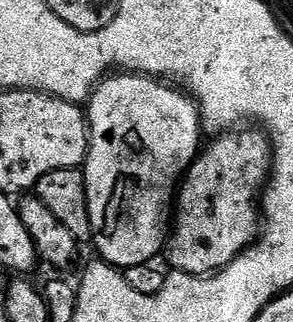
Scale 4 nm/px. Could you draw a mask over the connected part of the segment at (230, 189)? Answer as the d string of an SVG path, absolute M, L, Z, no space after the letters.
M245 127L240 131L226 131L214 136L210 141L213 142L210 145L208 142L198 152L197 158L189 166L175 194L175 216L171 221L167 248L163 253L170 270L191 273L195 277L219 272L257 240L259 198L271 173L271 142L260 128Z

